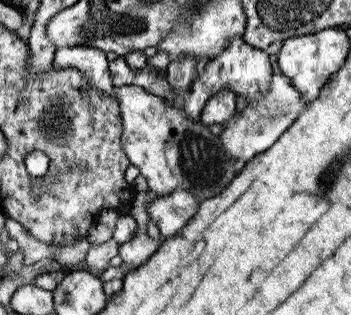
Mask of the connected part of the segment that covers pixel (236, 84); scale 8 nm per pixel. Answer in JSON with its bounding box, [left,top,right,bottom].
[182,35,274,123]

